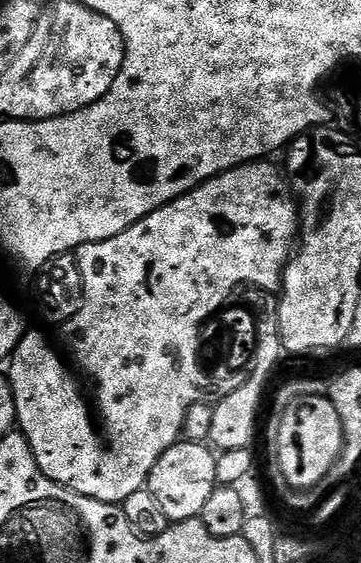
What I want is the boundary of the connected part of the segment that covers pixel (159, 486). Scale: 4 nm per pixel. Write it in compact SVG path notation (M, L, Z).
M179 441L162 454L160 461L156 461L150 474L148 490L152 497L156 497L160 509L164 509L164 517L168 517L171 524L201 516L208 497L212 497L212 493L220 485L216 477L217 460L218 455L206 443Z

